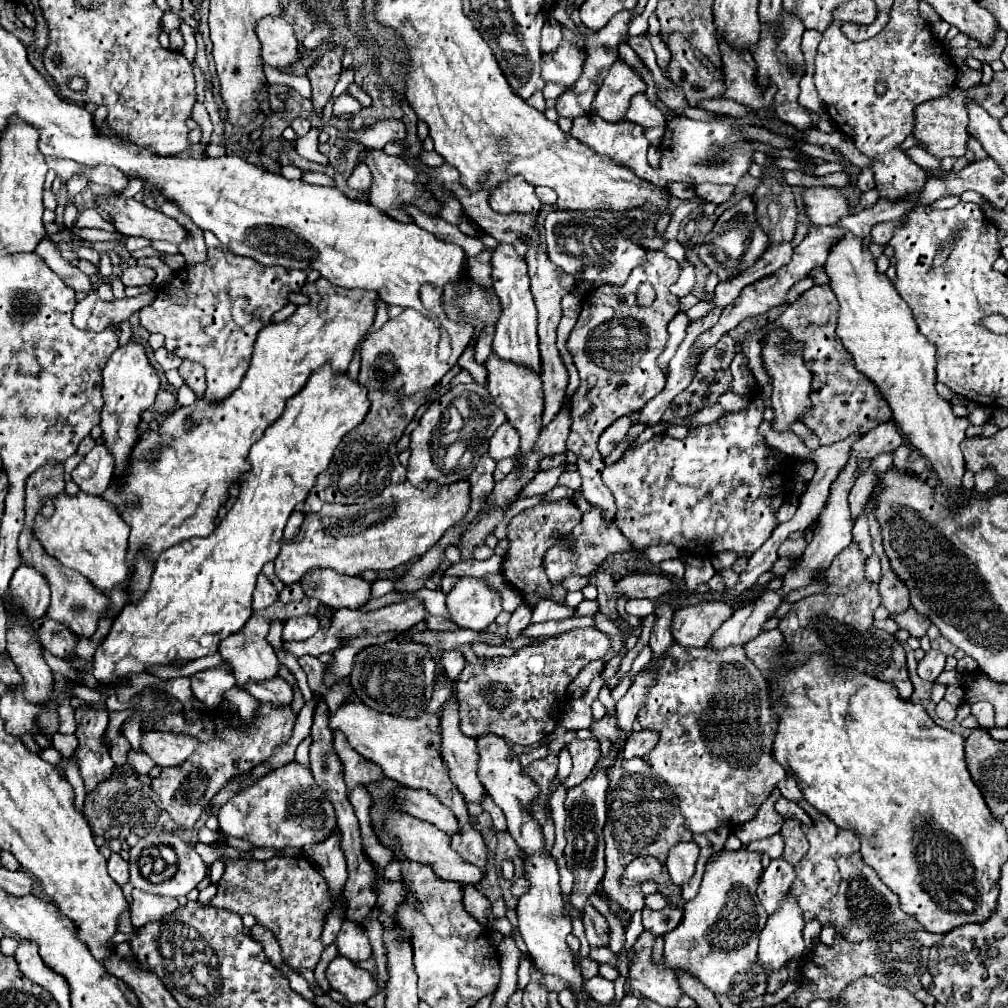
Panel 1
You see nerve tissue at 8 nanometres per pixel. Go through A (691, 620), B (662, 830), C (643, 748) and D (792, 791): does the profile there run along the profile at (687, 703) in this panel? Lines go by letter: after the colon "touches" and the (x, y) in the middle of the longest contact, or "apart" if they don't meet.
A: touches (689, 647)
B: touches (680, 808)
C: touches (657, 739)
D: touches (780, 780)

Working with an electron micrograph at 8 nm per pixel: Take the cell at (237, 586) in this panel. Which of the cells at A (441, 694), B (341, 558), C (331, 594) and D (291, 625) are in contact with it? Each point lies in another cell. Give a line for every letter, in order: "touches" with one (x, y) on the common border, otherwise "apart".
A: apart
B: touches (279, 550)
C: apart
D: apart

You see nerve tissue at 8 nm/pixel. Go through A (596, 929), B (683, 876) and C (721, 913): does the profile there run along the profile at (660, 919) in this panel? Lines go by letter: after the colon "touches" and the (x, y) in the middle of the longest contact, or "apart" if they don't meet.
A: apart
B: apart
C: touches (679, 923)

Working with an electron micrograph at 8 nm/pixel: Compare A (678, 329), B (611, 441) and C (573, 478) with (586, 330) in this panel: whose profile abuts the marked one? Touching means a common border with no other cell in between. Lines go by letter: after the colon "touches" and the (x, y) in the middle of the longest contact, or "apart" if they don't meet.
A: touches (666, 342)
B: touches (602, 432)
C: touches (581, 480)

